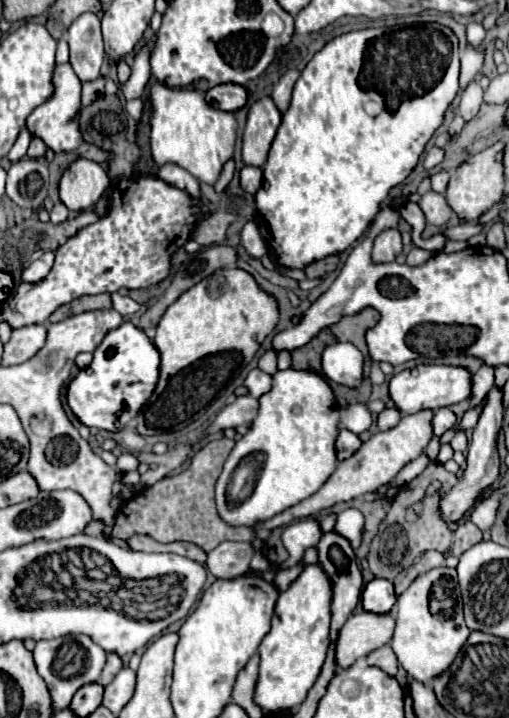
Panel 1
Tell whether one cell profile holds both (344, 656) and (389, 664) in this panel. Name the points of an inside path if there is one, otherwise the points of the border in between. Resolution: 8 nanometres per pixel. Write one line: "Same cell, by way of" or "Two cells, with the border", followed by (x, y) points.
Two cells, with the border (362, 661), (364, 657), (367, 657), (371, 652), (373, 652), (373, 650), (377, 650), (377, 648), (381, 648), (381, 646), (390, 643)

